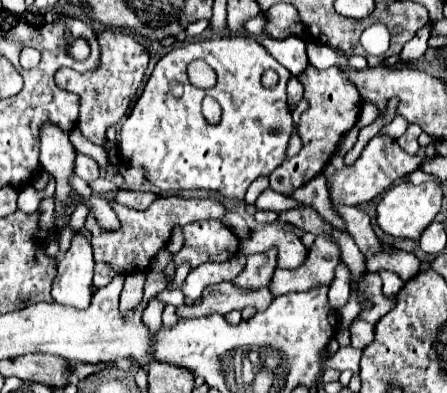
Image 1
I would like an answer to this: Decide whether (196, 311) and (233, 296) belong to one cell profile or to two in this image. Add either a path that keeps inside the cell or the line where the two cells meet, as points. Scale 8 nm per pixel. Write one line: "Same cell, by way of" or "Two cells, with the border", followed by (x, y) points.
Same cell, by way of (215, 305)

